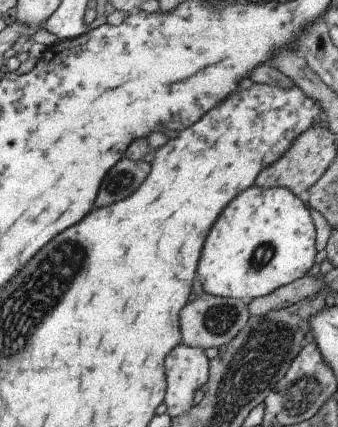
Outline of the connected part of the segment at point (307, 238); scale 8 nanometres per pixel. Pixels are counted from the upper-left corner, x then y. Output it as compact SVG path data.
M248 186L234 196L219 212L209 228L203 250L197 262L197 280L202 292L220 297L253 300L270 295L275 289L307 274L315 258L315 228L309 217L309 208L285 187L263 188Z

